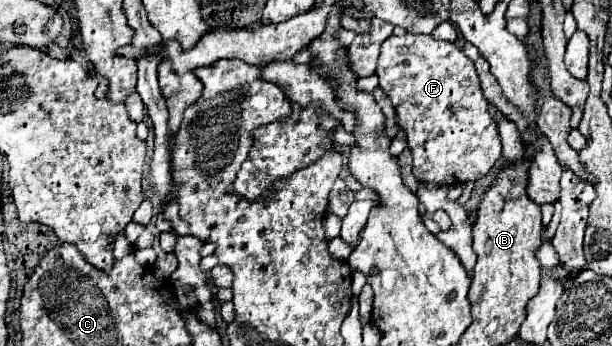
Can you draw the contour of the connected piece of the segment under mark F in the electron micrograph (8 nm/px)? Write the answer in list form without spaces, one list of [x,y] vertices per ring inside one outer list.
[[[390,36],[380,48],[376,76],[380,78],[380,88],[390,98],[396,110],[398,126],[406,134],[406,142],[414,158],[412,172],[420,182],[448,186],[468,180],[478,182],[494,168],[496,160],[502,154],[498,122],[488,112],[488,102],[482,96],[474,62],[462,50],[458,50],[456,44],[434,40],[432,36]]]

